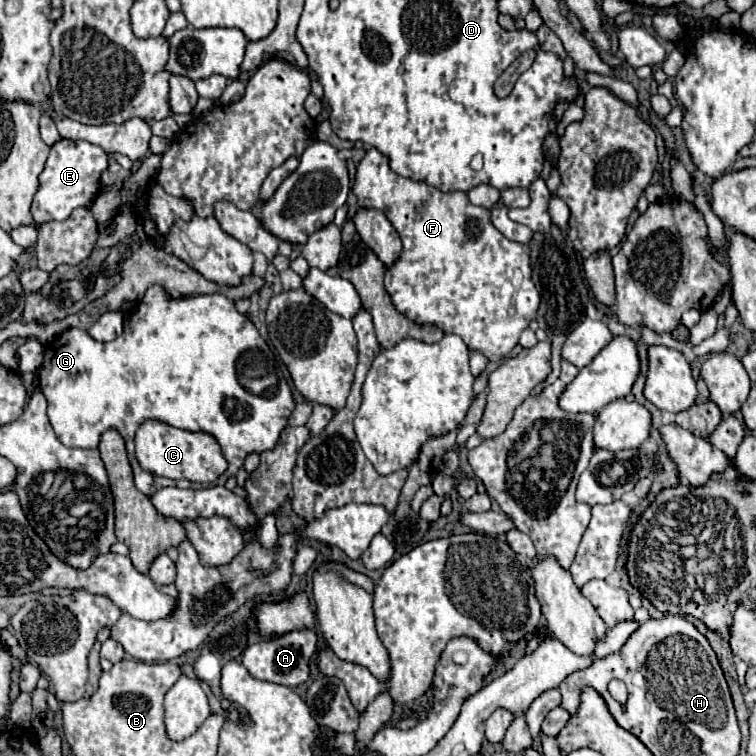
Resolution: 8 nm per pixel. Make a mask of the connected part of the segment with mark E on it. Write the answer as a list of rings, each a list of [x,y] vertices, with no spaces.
[[[59,140],[53,144],[45,168],[39,174],[39,190],[31,204],[31,214],[37,226],[49,220],[65,220],[75,208],[89,206],[99,192],[103,170],[107,170],[107,154],[103,148],[85,140]]]

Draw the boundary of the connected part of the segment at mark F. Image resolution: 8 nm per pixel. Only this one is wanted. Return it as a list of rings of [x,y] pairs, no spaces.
[[[369,148],[365,158],[361,160],[361,164],[357,166],[357,174],[355,174],[355,184],[353,184],[353,194],[357,196],[357,204],[361,208],[377,208],[381,210],[387,220],[393,224],[393,228],[399,232],[401,236],[401,242],[403,242],[403,254],[401,258],[385,270],[385,290],[389,292],[391,300],[393,300],[393,306],[403,314],[407,316],[411,322],[419,324],[419,326],[437,326],[441,328],[445,334],[457,334],[465,340],[467,348],[469,350],[475,350],[475,352],[481,352],[489,362],[499,362],[503,358],[509,356],[509,352],[517,346],[519,342],[519,336],[521,332],[529,326],[529,322],[535,318],[537,314],[537,308],[539,308],[539,292],[535,288],[535,284],[531,282],[531,268],[529,268],[529,248],[525,244],[519,244],[519,242],[513,242],[509,238],[505,238],[493,224],[491,224],[491,210],[489,208],[483,208],[483,206],[475,206],[469,202],[467,194],[465,192],[441,192],[425,182],[415,182],[415,180],[409,180],[409,178],[403,178],[399,174],[395,174],[391,168],[389,168],[389,160],[387,156],[383,156],[377,148]]]

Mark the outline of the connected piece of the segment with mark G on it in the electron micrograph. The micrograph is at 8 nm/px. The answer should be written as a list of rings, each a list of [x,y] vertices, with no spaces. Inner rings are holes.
[[[159,284],[145,292],[139,300],[137,312],[129,316],[123,334],[113,342],[93,340],[87,330],[79,328],[59,334],[45,346],[45,360],[37,368],[37,376],[41,392],[47,398],[47,416],[57,438],[71,448],[97,448],[105,430],[117,430],[125,438],[135,482],[145,482],[135,484],[145,496],[153,496],[163,486],[201,490],[225,484],[225,480],[235,476],[243,466],[247,454],[271,450],[277,444],[281,430],[287,426],[287,420],[295,410],[291,388],[287,386],[287,380],[279,376],[275,354],[261,338],[255,324],[245,314],[237,312],[233,300],[227,300],[223,294],[189,294],[173,298]],[[145,418],[161,418],[171,426],[213,434],[229,462],[227,472],[211,484],[169,480],[145,472],[133,454],[133,436]]]

